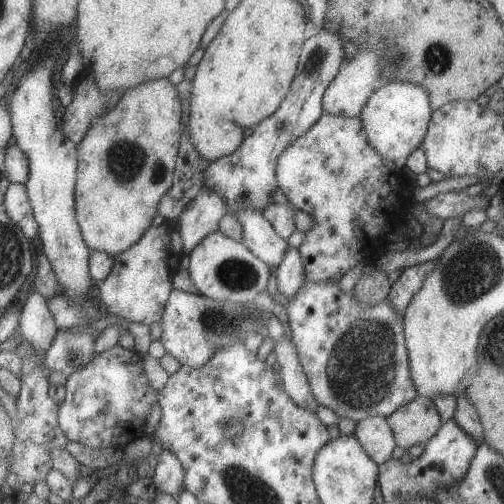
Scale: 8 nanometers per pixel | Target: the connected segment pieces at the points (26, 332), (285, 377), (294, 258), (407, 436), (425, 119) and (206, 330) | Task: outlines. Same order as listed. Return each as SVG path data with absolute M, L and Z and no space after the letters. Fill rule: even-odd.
M30 294L21 313L18 332L32 348L45 351L53 345L59 333L56 321L47 305L45 295Z
M287 331L275 345L276 362L280 365L279 372L285 391L298 406L316 413L319 402L312 392L309 380L299 361L297 348L293 344L290 332Z
M288 247L282 262L275 270L277 274L277 289L288 300L294 298L305 285L305 268L298 249Z
M416 397L386 418L396 444L408 450L430 440L441 427L441 416L432 399Z
M394 80L376 88L358 118L366 131L369 145L383 159L400 164L406 162L410 154L422 146L432 113L429 94L424 88Z
M178 289L172 290L162 315L161 342L165 351L174 356L181 365L200 368L220 349L242 343L246 337L267 326L266 315L255 315L258 309L253 303L235 303L229 300L214 300L206 295L194 294Z

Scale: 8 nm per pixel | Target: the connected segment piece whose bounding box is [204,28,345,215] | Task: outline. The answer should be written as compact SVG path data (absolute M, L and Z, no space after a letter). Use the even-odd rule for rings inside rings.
M320 29L319 34L304 41L299 64L296 69L294 80L292 81L290 92L282 100L278 110L265 118L258 126L254 127L254 132L249 137L244 138L242 144L228 156L212 161L204 171L204 186L206 189L217 192L226 201L228 212L236 215L243 205L249 205L253 209L264 214L264 210L272 200L272 194L278 190L276 165L278 157L299 137L302 136L311 126L314 126L324 114L323 96L330 83L340 72L345 62L343 42L339 32L330 32Z

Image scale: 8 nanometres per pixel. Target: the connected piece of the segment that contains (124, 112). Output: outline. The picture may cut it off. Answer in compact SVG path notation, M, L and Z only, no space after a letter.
M161 78L124 90L117 104L110 110L100 112L99 116L93 120L93 124L89 128L87 135L77 146L77 181L75 184L76 218L80 225L82 238L91 252L102 251L112 258L116 258L119 254L128 250L133 244L136 244L136 242L142 238L142 235L146 232L147 228L152 227L152 220L159 214L159 202L161 201L161 198L173 185L173 174L182 138L179 120L182 118L181 107L183 105L184 103L179 99L176 85L168 78Z

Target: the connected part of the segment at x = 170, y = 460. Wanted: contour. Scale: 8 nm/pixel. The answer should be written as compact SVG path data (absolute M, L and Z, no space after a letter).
M164 449L157 458L157 467L153 476L156 492L170 494L177 500L185 488L185 470L178 457L169 449Z

